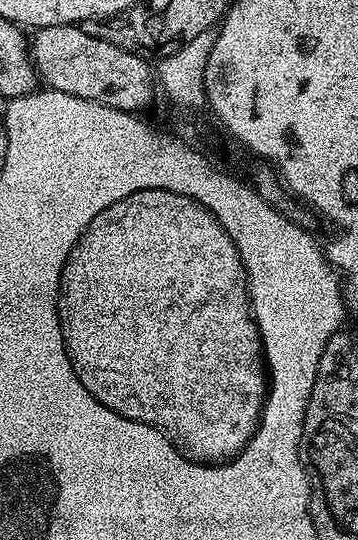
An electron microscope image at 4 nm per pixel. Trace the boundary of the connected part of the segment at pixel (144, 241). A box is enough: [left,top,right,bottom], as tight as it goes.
[58,189,268,461]

